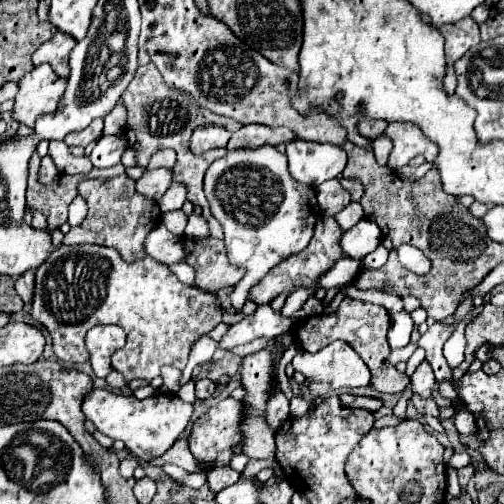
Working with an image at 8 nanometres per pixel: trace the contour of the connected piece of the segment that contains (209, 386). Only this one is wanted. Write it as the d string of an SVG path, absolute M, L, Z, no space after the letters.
M204 376L196 380L196 398L206 400L206 398L210 398L214 394L214 390L216 390L216 384L212 380L208 380Z

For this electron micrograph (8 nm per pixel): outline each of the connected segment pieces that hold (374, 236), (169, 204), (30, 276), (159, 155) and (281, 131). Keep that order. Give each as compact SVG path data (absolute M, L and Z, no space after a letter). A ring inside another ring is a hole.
M364 218L356 226L344 232L340 240L340 248L344 254L362 254L360 258L364 258L370 252L374 252L380 242L382 242L382 232L378 224Z
M170 184L162 200L158 202L158 208L160 212L170 212L170 210L182 208L184 202L186 202L186 188L182 184Z
M24 272L22 276L18 276L14 280L14 286L16 286L16 292L18 296L24 300L24 304L30 304L32 302L32 292L34 292L34 272Z
M160 149L148 162L148 168L172 168L176 163L176 153L173 149Z
M246 124L238 132L232 134L228 140L228 150L242 150L242 148L260 148L260 146L278 146L288 144L294 140L296 134L290 128L268 128L262 124Z

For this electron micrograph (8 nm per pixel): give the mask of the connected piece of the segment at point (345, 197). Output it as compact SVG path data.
M336 178L330 182L322 182L322 186L316 186L316 194L320 210L328 216L338 214L344 208L344 204L350 202L350 192L344 190Z

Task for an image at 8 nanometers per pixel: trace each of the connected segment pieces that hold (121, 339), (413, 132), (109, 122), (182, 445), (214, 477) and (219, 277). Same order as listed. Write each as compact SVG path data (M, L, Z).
M94 326L88 332L90 364L98 378L106 378L112 370L110 356L126 344L126 332L120 326Z
M388 124L386 136L394 140L394 150L388 158L388 166L392 170L406 166L418 154L428 162L436 158L438 148L434 148L434 144L414 124Z
M116 104L114 112L110 112L104 118L104 134L120 132L124 128L124 122L126 122L126 108L124 108L124 104Z
M186 438L176 440L170 450L166 450L160 458L154 460L154 464L156 464L156 466L176 464L176 466L184 468L186 472L200 472L198 464L196 464L196 458L192 456L192 452L190 452L190 448L188 448L188 440L186 440Z
M212 468L207 471L207 482L210 484L210 490L214 494L218 494L222 488L232 486L238 482L240 474L232 468Z
M185 236L183 245L187 251L186 264L196 270L194 286L206 292L218 292L226 286L236 286L244 270L230 264L223 240L208 237L195 239Z

